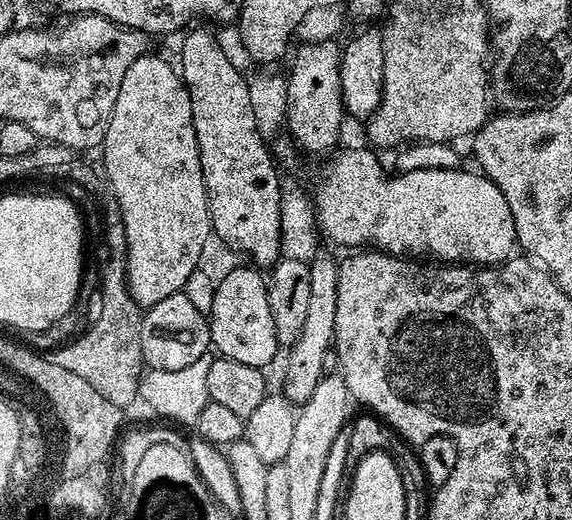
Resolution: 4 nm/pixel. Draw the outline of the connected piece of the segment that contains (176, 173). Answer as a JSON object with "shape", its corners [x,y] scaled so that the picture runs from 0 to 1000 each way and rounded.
{"shape":[[[262,100],[247,104],[215,135],[206,192],[187,238],[182,288],[180,335],[208,392],[215,438],[222,446],[219,537],[240,587],[259,592],[278,585],[278,577],[292,577],[292,569],[322,560],[334,523],[353,510],[351,487],[369,460],[365,379],[348,308],[341,238],[334,231],[334,185],[304,121],[301,127],[274,100]]]}

